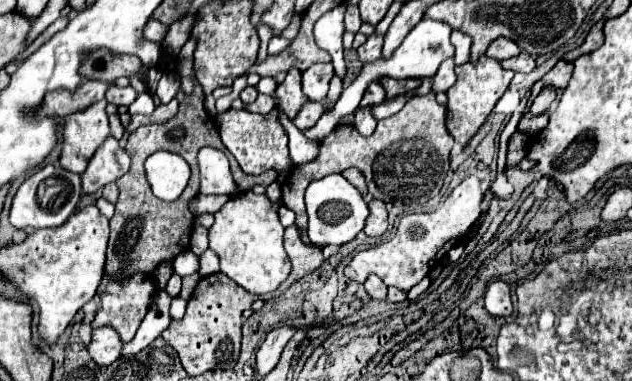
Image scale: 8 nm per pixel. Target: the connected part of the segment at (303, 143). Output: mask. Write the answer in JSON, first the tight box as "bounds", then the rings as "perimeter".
{"bounds":[275,100,318,165],"perimeter":[[[275,100],[275,107],[278,109],[278,117],[282,121],[282,127],[284,131],[288,133],[290,137],[290,143],[288,143],[288,149],[290,149],[290,159],[292,159],[292,165],[300,165],[300,163],[306,163],[306,161],[312,161],[316,157],[316,151],[318,151],[318,143],[306,139],[302,135],[302,131],[298,131],[290,119],[286,119],[286,115],[282,115],[278,101]]]}

